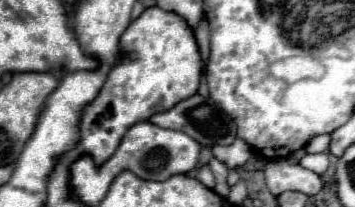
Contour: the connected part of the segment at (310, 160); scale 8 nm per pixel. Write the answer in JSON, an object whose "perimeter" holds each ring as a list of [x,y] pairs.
{"perimeter":[[[316,153],[316,155],[304,155],[302,161],[300,161],[302,167],[314,171],[314,173],[324,173],[330,165],[330,155],[328,153]]]}

